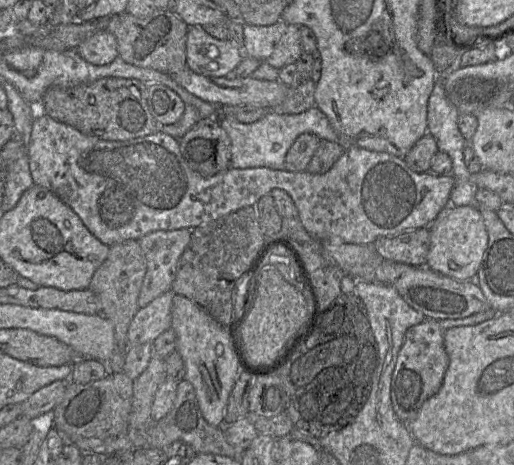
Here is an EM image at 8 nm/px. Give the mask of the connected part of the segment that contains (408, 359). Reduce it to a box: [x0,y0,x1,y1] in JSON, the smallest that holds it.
[391,318,449,424]

